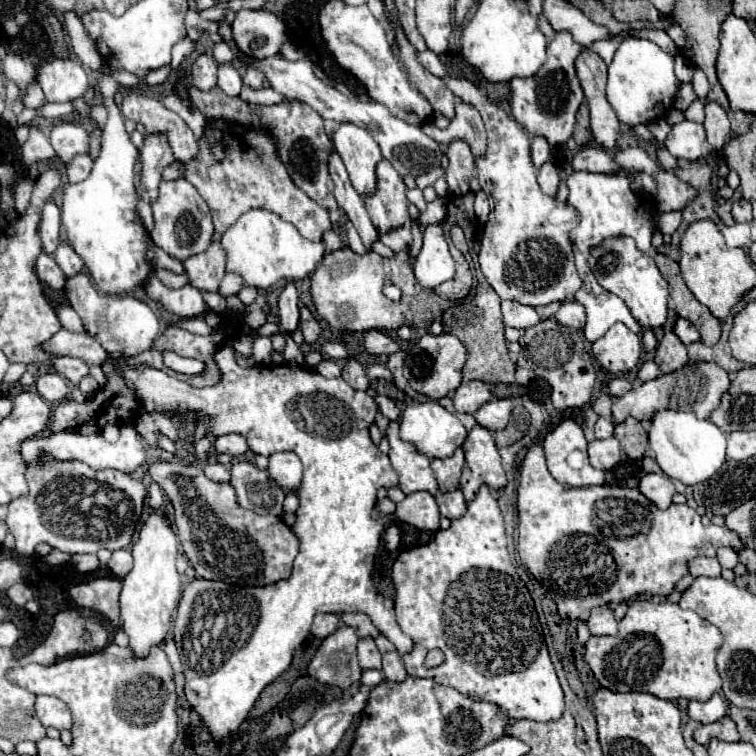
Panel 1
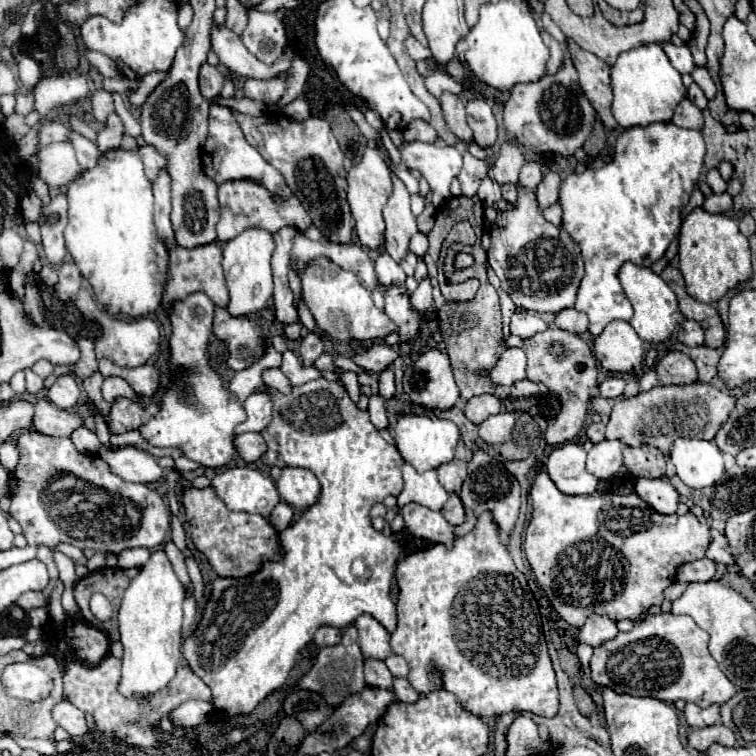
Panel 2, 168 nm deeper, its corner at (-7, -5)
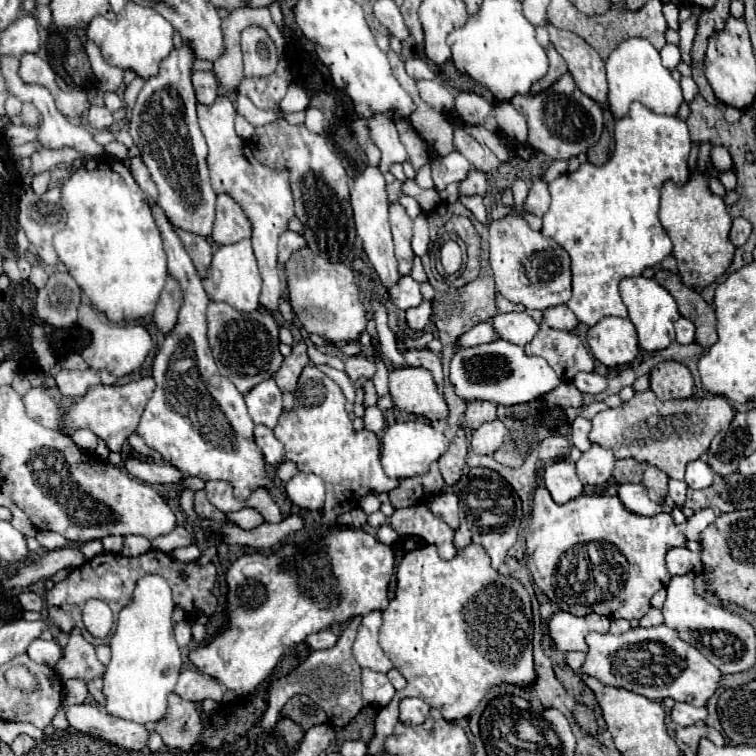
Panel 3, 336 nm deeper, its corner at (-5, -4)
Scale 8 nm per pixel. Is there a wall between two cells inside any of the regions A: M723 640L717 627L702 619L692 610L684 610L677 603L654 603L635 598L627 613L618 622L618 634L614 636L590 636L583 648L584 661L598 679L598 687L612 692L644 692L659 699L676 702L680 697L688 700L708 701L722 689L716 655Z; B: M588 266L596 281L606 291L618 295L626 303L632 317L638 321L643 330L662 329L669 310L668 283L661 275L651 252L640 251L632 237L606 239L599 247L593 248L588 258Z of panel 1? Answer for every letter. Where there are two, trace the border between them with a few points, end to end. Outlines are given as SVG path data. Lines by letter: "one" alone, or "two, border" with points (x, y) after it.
A: one
B: one

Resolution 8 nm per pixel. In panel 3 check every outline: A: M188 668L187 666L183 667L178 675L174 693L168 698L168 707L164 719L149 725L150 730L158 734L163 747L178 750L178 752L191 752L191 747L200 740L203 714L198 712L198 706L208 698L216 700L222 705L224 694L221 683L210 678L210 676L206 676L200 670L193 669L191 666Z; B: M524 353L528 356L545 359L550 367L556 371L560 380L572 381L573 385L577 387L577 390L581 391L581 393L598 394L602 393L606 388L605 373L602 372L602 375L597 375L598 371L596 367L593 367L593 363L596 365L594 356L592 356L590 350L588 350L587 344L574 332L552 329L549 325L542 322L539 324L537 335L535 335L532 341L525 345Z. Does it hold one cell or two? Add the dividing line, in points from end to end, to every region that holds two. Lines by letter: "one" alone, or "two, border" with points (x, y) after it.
A: two, border (174, 693), (188, 700), (197, 700), (200, 703)
B: two, border (596, 370), (580, 371), (572, 380)

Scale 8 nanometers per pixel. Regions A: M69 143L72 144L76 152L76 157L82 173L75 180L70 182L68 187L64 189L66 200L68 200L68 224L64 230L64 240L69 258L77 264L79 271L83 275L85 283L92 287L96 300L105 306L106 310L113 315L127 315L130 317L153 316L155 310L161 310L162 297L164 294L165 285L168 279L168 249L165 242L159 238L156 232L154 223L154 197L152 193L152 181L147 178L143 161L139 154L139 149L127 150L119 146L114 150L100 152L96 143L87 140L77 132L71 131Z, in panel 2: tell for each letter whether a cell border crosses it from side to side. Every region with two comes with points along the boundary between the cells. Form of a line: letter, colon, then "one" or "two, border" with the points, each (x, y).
A: two, border (101, 152), (96, 163), (89, 169), (82, 171)

